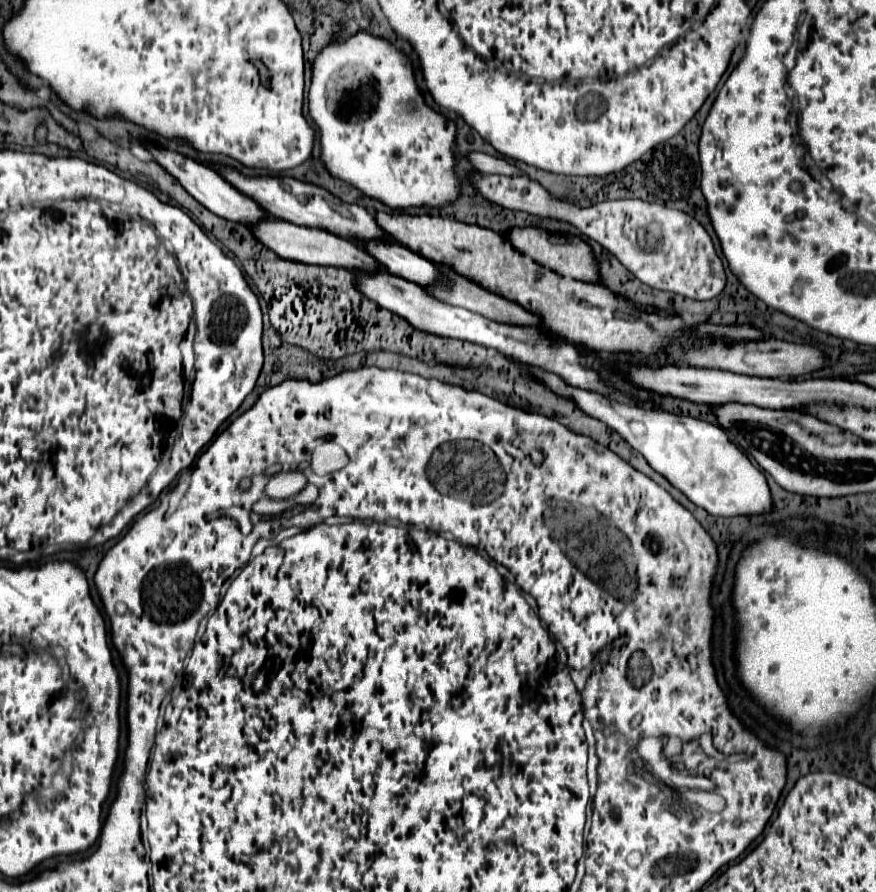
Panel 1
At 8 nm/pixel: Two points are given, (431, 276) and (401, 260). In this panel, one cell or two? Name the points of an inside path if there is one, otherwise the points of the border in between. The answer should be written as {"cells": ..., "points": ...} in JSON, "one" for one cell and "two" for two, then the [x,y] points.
{"cells":"one","points":[[415,266]]}

